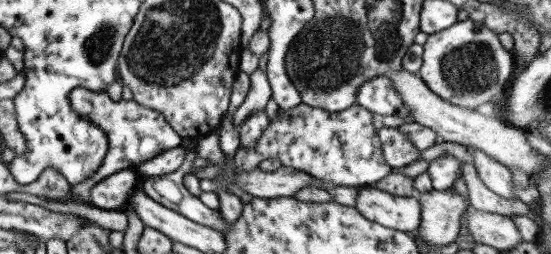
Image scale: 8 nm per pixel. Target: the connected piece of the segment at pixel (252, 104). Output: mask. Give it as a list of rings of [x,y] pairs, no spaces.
[[[256,69],[250,74],[251,85],[247,92],[244,102],[238,107],[238,110],[233,114],[233,123],[239,130],[239,126],[257,110],[264,109],[268,100],[271,98],[271,86],[267,79],[267,71]]]

